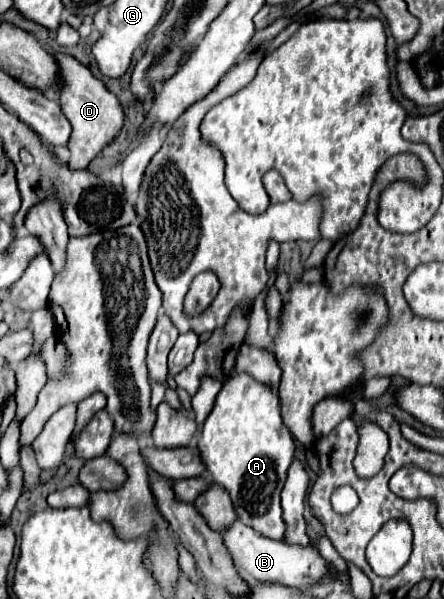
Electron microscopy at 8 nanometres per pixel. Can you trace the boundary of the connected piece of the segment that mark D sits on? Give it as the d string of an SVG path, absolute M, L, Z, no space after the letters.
M53 51L51 53L55 63L57 63L57 77L59 77L59 85L55 87L55 93L59 97L63 115L67 117L67 121L73 127L73 133L69 137L67 149L69 149L69 169L85 169L89 165L89 161L117 135L117 131L123 125L123 109L117 101L117 97L113 93L109 93L105 89L105 85L93 77L93 73L79 63L73 55L61 53L61 51Z

